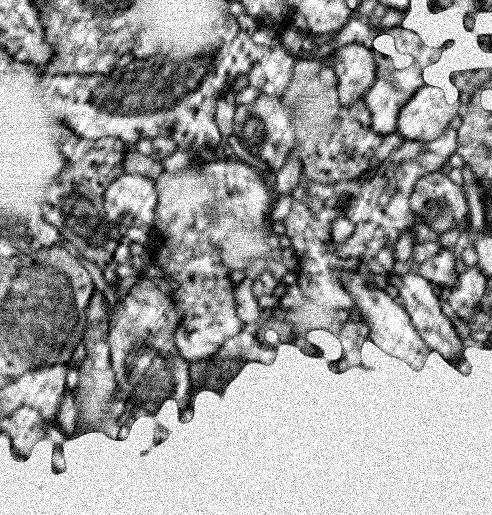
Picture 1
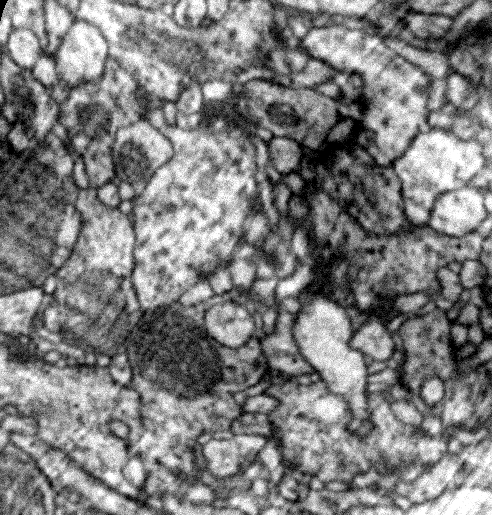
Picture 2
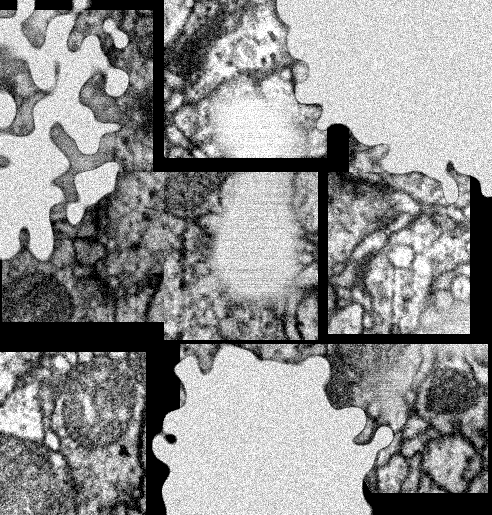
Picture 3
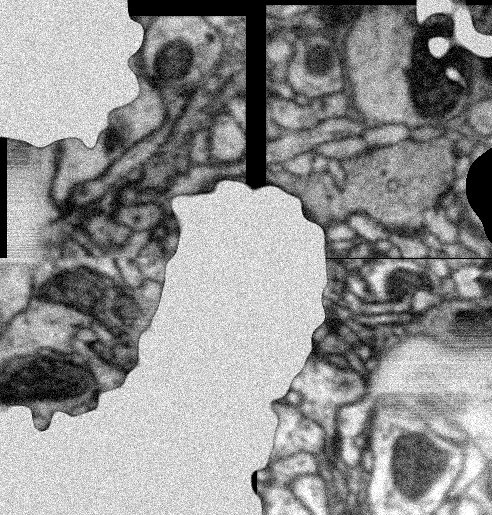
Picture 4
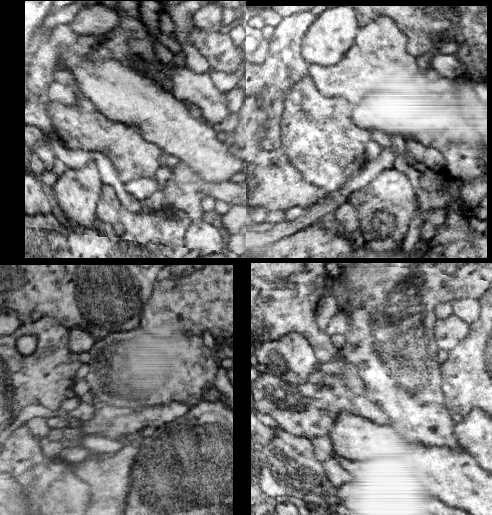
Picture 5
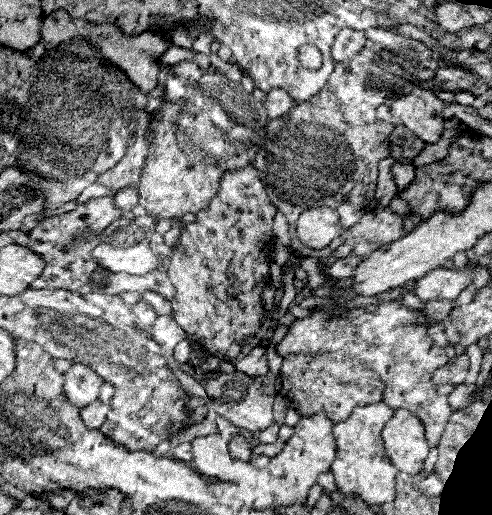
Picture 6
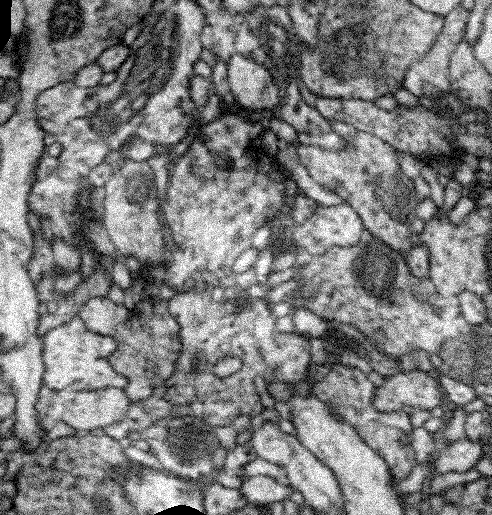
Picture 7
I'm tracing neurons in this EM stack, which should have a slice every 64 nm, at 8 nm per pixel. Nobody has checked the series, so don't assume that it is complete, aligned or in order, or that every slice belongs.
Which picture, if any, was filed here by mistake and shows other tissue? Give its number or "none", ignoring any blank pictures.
4

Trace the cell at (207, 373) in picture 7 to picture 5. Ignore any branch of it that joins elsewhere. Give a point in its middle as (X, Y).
(253, 110)

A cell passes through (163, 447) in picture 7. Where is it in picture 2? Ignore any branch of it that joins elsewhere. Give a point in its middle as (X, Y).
(450, 288)

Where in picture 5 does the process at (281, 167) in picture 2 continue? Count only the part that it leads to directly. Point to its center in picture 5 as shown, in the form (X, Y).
(346, 215)

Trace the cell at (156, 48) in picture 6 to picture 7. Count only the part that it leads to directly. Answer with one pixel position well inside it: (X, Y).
(428, 76)

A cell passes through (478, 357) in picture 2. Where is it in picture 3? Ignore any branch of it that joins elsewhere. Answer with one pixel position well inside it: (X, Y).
(462, 289)

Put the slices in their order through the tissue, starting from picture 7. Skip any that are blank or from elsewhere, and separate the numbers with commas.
7, 1, 5, 6, 2, 3

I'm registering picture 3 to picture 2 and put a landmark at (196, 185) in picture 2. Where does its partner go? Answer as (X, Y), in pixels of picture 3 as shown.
(219, 326)

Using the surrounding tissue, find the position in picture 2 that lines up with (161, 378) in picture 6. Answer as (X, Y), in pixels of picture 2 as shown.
(236, 66)

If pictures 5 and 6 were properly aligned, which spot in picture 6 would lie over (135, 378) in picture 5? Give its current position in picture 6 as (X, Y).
(209, 121)

